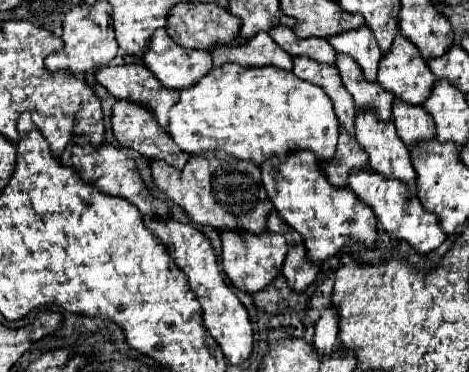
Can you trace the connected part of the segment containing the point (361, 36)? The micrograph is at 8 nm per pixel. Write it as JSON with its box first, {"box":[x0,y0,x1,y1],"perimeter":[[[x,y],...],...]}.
{"box":[328,25,382,81],"perimeter":[[[364,25],[360,31],[346,31],[344,35],[336,35],[336,39],[328,39],[336,51],[350,55],[360,67],[366,81],[376,81],[378,65],[382,61],[382,53],[372,31]]]}

